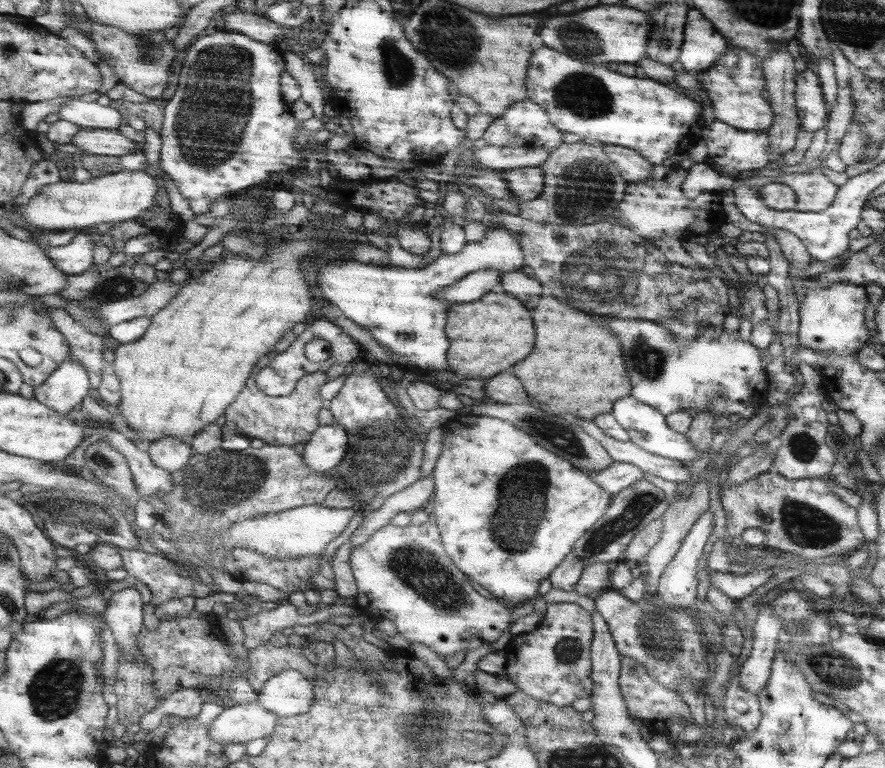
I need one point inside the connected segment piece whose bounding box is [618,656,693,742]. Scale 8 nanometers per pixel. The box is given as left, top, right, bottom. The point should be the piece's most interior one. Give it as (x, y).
(661, 711)

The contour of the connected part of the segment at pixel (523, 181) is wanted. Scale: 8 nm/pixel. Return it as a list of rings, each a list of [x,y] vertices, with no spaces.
[[[539,167],[511,169],[508,171],[504,171],[502,177],[507,183],[509,192],[511,192],[511,194],[516,198],[516,203],[534,200],[534,198],[537,198],[538,194],[542,191],[544,176],[542,170]]]

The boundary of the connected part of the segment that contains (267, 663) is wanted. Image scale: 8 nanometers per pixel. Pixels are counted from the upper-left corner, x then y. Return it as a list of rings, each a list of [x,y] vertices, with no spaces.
[[[268,642],[249,651],[248,658],[250,669],[247,680],[257,692],[260,692],[268,680],[281,671],[296,670],[312,680],[317,677],[317,668],[305,656],[303,648],[293,645],[279,648],[278,645]]]

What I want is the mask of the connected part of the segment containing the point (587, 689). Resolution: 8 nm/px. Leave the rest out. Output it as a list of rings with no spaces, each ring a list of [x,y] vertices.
[[[547,603],[542,619],[532,631],[519,633],[507,642],[502,675],[535,700],[556,707],[569,706],[573,700],[591,695],[591,639],[592,620],[585,609],[575,603]]]

